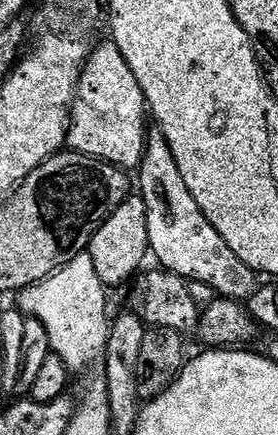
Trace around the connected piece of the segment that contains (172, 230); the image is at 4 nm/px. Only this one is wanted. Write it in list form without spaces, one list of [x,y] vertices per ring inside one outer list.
[[[157,129],[148,130],[147,148],[143,151],[143,162],[139,164],[137,174],[139,174],[137,191],[142,195],[147,210],[149,251],[153,259],[159,262],[156,264],[162,270],[179,275],[192,284],[204,283],[205,286],[212,287],[215,290],[214,294],[224,299],[240,301],[250,299],[257,286],[257,272],[249,269],[249,265],[245,265],[245,261],[241,261],[241,257],[237,257],[237,253],[233,253],[229,245],[225,245],[225,237],[221,237],[221,233],[217,233],[217,229],[209,225],[205,213],[201,213],[201,205],[197,205],[193,193],[189,193],[189,189],[185,186],[185,177],[181,177],[181,169],[177,169],[177,161],[173,161],[173,153],[165,137]]]

